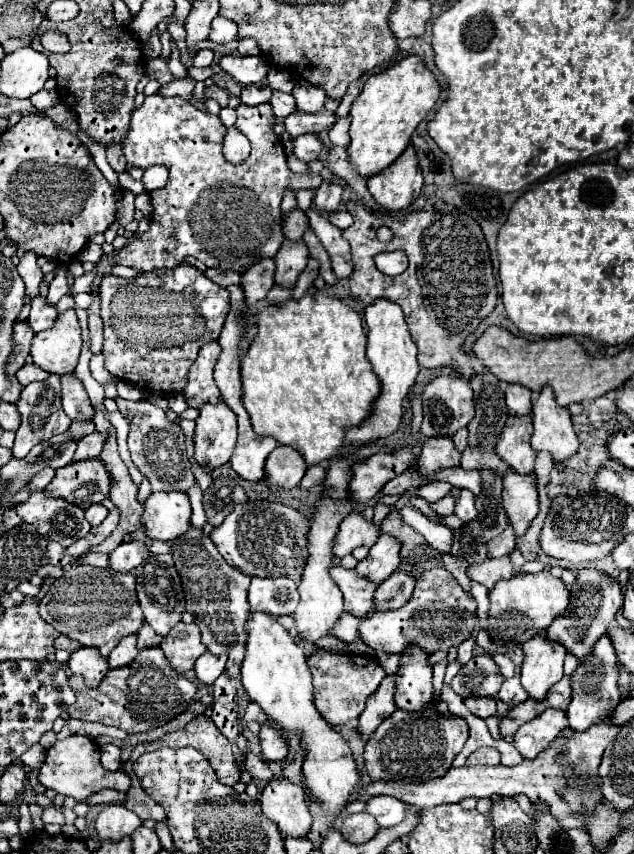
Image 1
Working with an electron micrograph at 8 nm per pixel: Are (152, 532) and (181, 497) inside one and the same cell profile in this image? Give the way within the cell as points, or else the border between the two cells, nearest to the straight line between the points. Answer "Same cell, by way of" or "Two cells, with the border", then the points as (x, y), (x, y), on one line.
Same cell, by way of (170, 503)

